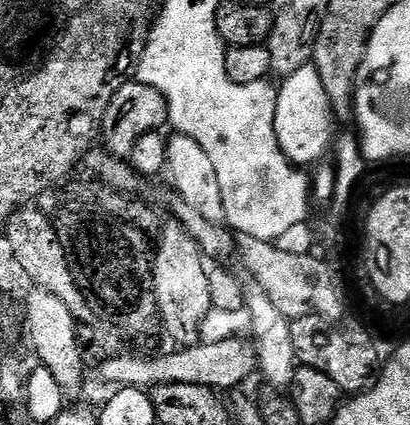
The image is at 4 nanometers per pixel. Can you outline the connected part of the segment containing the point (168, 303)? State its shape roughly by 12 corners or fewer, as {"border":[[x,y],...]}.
{"border":[[177,221],[153,251],[159,318],[179,345],[200,342],[213,310],[207,259]]}

